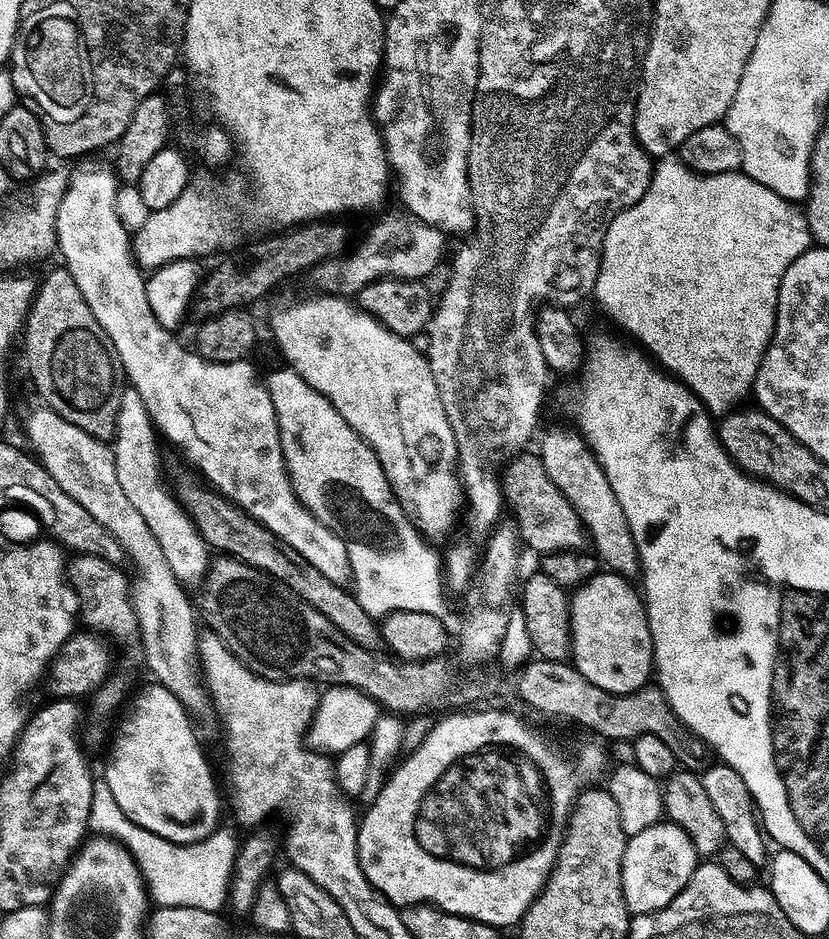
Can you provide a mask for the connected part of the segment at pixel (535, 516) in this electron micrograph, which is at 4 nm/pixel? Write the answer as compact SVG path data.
M516 454L511 457L512 460L504 468L504 474L499 477L498 483L502 489L503 499L512 507L514 523L519 529L519 539L525 545L528 544L536 551L536 554L545 552L567 552L577 547L576 539L582 536L582 525L574 506L550 482L546 474L543 462L539 455L522 456Z

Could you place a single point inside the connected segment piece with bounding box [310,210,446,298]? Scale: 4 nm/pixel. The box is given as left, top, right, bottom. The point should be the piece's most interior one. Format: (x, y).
(402, 247)

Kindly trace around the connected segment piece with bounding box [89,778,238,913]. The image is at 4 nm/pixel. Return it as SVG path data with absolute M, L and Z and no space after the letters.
M96 778L93 779L92 785L94 791L91 794L91 818L89 820L91 831L108 838L112 837L128 849L135 858L136 864L140 867L140 872L143 874L144 881L149 888L149 897L155 905L166 908L170 906L193 906L194 909L210 910L215 913L221 911L221 907L225 907L238 847L237 839L234 840L230 833L224 831L224 828L220 828L206 839L196 843L174 844L172 841L140 827L140 825L136 825L134 821L127 818L116 799L114 799L108 782L102 778Z

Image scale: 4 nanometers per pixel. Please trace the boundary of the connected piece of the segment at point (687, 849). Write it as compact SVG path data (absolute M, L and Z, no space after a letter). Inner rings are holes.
M659 822L650 825L641 833L627 837L622 854L622 890L629 913L657 912L659 908L664 908L688 885L697 863L698 855L694 848L694 842L687 836L685 830L671 822Z

